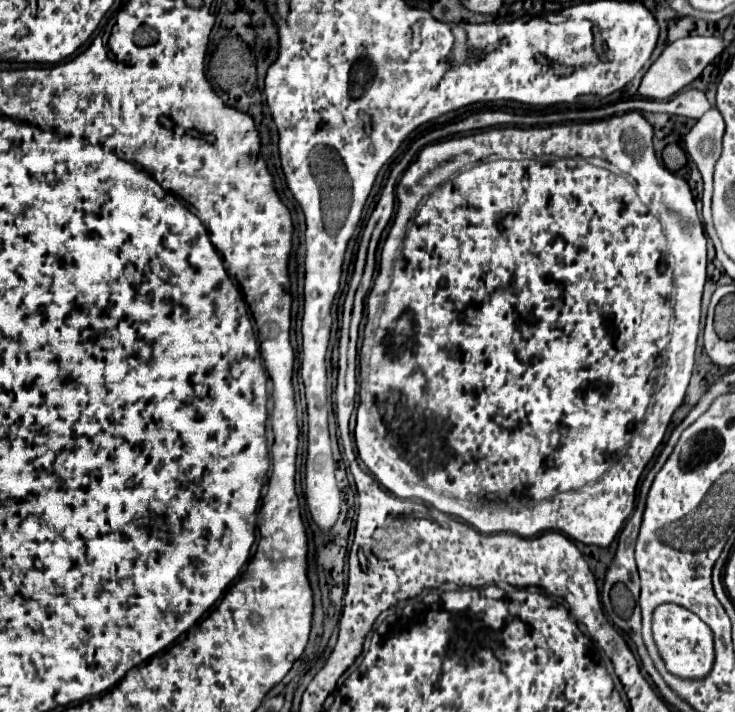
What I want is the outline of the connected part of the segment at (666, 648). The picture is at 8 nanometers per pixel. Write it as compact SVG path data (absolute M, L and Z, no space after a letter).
M660 604L654 610L652 632L656 646L666 662L666 668L680 678L700 678L706 676L712 668L714 648L712 648L712 630L692 612L676 604Z

